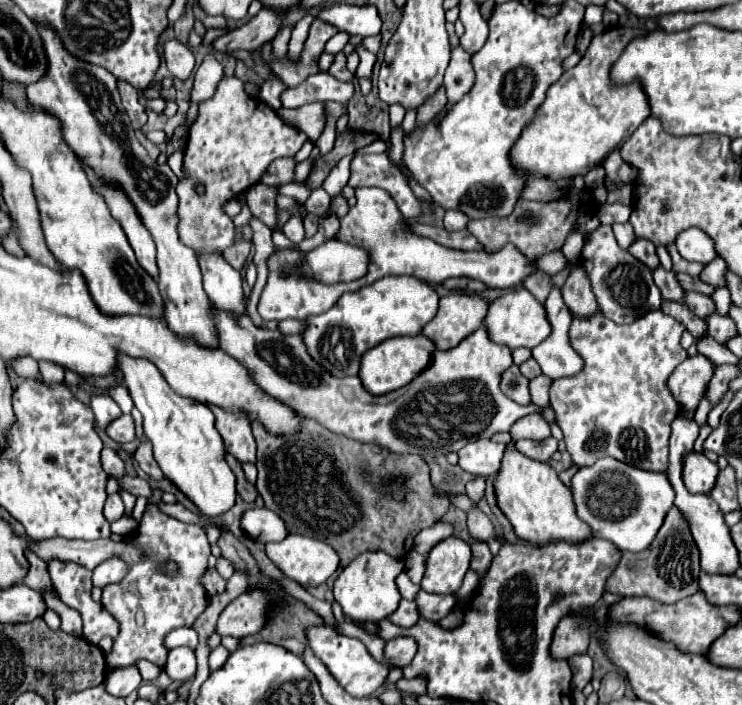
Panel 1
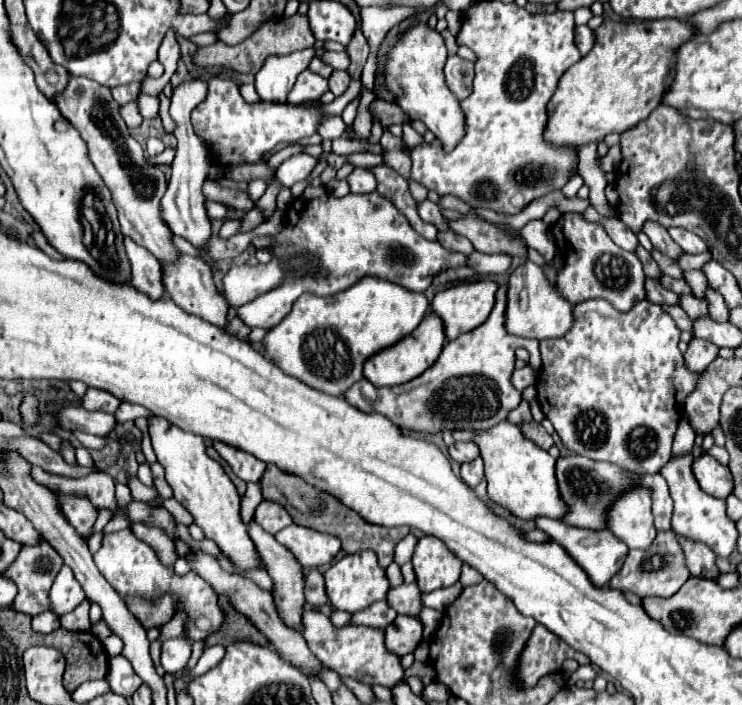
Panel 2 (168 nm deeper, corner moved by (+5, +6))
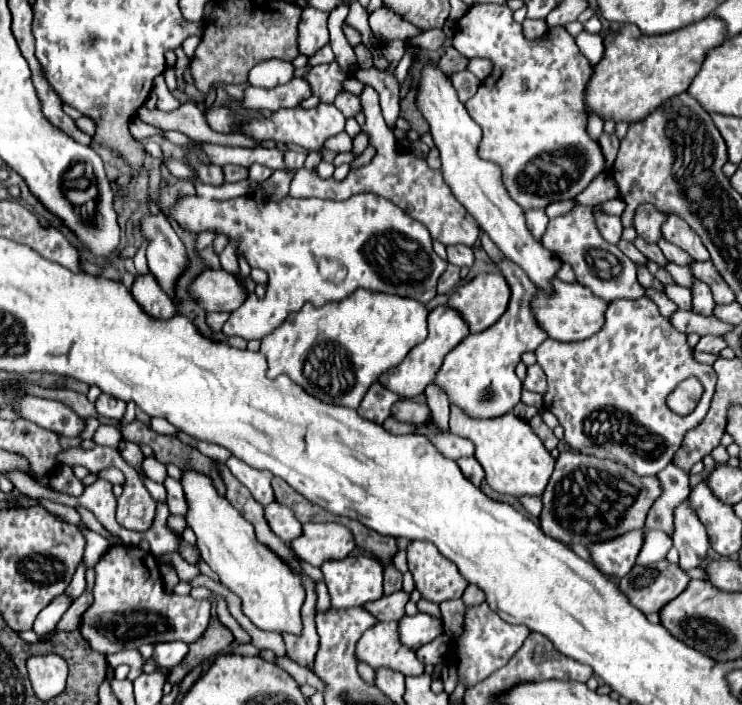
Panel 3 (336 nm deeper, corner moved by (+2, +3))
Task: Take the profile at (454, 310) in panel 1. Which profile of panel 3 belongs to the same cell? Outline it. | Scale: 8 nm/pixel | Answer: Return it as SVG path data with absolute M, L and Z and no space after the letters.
M478 274L470 282L458 286L448 300L448 306L458 310L470 326L470 332L484 332L506 312L510 286L498 274Z

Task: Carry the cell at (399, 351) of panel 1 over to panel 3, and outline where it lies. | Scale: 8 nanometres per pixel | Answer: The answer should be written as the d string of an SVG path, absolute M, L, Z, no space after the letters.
M436 306L428 314L428 338L424 342L420 342L418 346L414 346L414 350L410 350L410 354L406 354L406 358L398 366L394 366L394 370L388 370L386 374L382 374L380 382L402 398L412 398L412 396L422 394L424 388L434 382L438 368L444 362L444 356L454 346L458 346L468 334L470 332L466 328L466 322L462 322L462 314L458 314L458 310L454 310L450 306Z

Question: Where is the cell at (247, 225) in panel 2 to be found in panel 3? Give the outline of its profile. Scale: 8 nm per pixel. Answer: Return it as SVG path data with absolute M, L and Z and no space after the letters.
M229 242L219 255L222 268L231 274L236 274L239 271L238 258L236 255L237 249L238 246L236 246L236 244Z

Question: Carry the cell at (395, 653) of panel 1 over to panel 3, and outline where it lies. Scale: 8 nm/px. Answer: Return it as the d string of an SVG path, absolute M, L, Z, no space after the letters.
M428 614L404 616L400 620L400 640L404 646L418 650L420 646L432 642L434 638L442 636L442 622Z

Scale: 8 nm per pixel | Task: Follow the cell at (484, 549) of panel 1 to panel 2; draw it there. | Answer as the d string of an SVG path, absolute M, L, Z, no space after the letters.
M463 563L461 579L459 579L459 581L463 583L463 587L467 587L467 585L477 585L477 583L483 581L483 575L479 575L479 571L475 571L473 567L467 567L467 563Z

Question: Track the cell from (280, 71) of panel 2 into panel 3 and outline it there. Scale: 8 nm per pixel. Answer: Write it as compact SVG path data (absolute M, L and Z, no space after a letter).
M266 60L266 62L256 64L250 70L248 82L250 82L250 86L272 88L272 86L280 86L284 82L290 82L292 80L292 72L294 72L294 66L290 62Z

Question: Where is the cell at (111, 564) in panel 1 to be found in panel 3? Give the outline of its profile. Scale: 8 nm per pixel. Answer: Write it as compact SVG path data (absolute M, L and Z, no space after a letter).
M112 546L94 566L94 602L82 614L82 624L78 632L104 656L120 650L136 650L142 644L158 642L194 642L208 628L208 600L196 600L192 596L168 594L160 582L158 562L150 552L138 546Z

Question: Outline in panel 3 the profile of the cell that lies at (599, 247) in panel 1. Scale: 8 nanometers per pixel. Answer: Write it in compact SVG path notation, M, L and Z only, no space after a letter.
M574 206L568 214L550 220L548 230L542 236L542 244L548 250L552 250L562 262L572 266L576 274L576 282L580 282L582 286L588 286L596 296L604 298L606 302L612 302L618 298L634 300L644 296L644 288L636 280L636 264L628 256L624 256L614 244L606 242L600 236L594 224L592 208Z

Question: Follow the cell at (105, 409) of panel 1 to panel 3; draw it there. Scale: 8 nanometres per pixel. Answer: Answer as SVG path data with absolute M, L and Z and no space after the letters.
M100 394L96 400L96 410L106 418L120 420L126 412L126 402L118 402L118 398L110 398L110 394Z

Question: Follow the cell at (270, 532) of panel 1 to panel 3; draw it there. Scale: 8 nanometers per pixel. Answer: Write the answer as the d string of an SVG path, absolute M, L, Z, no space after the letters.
M272 502L264 510L266 510L266 520L268 520L272 532L276 536L280 536L286 544L292 542L294 538L302 536L302 524L298 522L298 518L294 516L294 512L290 508L286 508L278 502Z

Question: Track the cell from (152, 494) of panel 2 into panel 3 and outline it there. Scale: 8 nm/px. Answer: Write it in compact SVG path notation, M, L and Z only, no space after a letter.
M106 468L98 474L98 478L108 480L110 484L124 484L124 474L118 468Z

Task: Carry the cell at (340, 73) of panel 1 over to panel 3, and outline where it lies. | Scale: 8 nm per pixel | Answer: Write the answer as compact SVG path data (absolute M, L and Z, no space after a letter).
M340 92L334 106L346 116L346 118L354 118L360 110L362 110L362 104L360 104L360 98L350 94L350 92Z

